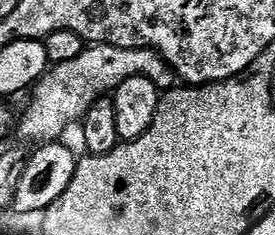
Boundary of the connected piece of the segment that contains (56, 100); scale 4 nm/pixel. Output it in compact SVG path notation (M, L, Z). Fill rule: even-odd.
M104 43L88 46L81 53L81 57L73 57L73 61L54 64L47 74L35 84L29 95L31 104L24 109L23 115L21 111L21 114L18 116L17 135L19 131L20 137L23 138L20 140L26 141L31 145L42 145L62 140L64 138L63 130L70 125L71 119L75 119L75 121L82 120L83 114L98 99L114 92L115 88L121 86L129 77L137 77L138 75L145 75L149 81L153 81L153 85L157 85L157 89L161 93L171 90L177 83L174 67L170 67L153 49L148 47L145 49L121 49L120 47L105 45Z

